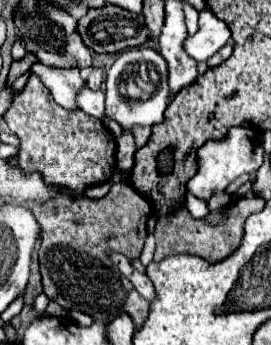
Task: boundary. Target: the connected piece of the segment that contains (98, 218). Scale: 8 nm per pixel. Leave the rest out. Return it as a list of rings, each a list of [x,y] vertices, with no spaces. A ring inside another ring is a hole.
[[[116,184],[100,198],[52,198],[38,206],[38,202],[24,204],[40,224],[40,274],[44,294],[68,310],[82,310],[96,322],[108,324],[116,314],[130,314],[136,328],[148,316],[148,300],[144,300],[130,280],[106,260],[106,248],[126,254],[130,260],[138,258],[148,236],[146,222],[152,206],[132,186]]]

